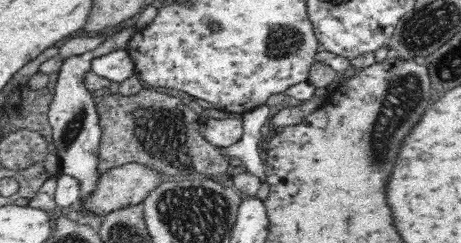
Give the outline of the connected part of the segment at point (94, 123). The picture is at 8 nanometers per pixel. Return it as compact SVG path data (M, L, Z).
M133 23L125 24L122 30L104 40L96 49L88 51L88 53L82 53L82 55L76 55L76 57L64 59L58 71L48 119L52 126L53 142L59 157L61 173L78 182L79 196L75 201L76 208L74 211L82 215L84 219L98 219L98 217L102 217L98 212L85 207L86 201L89 201L90 197L94 196L94 193L97 193L98 181L100 181L101 177L102 118L96 103L94 103L94 99L92 99L92 92L84 85L83 75L91 69L90 62L92 58L104 54L108 55L108 53L118 51L118 49L126 50L128 43L132 41L132 37L134 37L136 32L137 27Z

